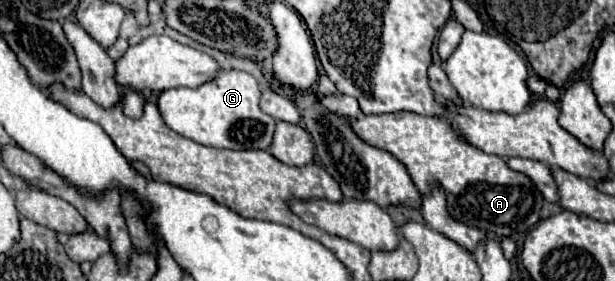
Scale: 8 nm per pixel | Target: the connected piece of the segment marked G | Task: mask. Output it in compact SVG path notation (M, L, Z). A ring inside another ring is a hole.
M222 70L218 78L200 88L170 88L158 98L164 122L198 144L230 150L268 150L276 120L260 110L260 86L254 76L238 70Z

